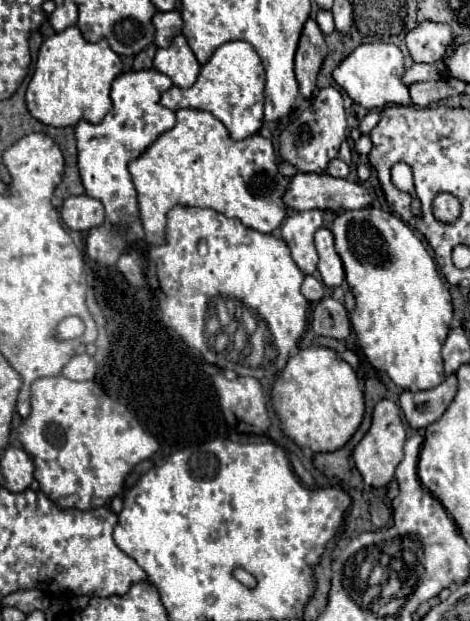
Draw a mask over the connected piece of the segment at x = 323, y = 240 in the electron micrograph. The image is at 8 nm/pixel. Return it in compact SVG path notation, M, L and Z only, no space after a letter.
M319 229L315 233L315 249L317 249L317 255L319 255L319 263L317 263L317 269L319 269L319 275L323 279L323 283L327 287L339 287L345 279L345 271L343 271L343 263L333 247L333 235L329 229Z

